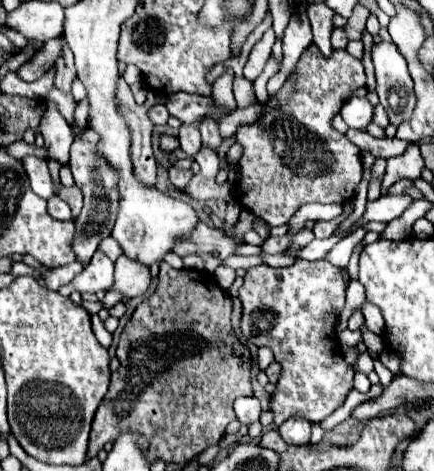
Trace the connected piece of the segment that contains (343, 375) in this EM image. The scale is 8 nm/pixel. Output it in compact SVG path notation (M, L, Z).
M297 259L289 267L253 267L243 277L243 287L239 289L239 299L243 305L241 331L245 339L257 347L269 347L273 359L281 365L281 377L277 389L271 395L271 411L275 415L275 425L279 427L289 417L303 417L307 421L323 421L335 409L339 409L349 391L353 389L353 367L345 363L337 341L335 325L337 317L345 307L345 285L339 269L324 260L307 261Z

